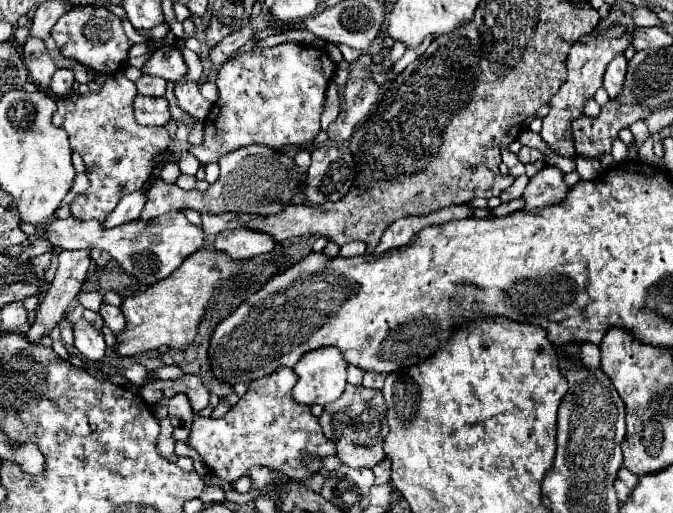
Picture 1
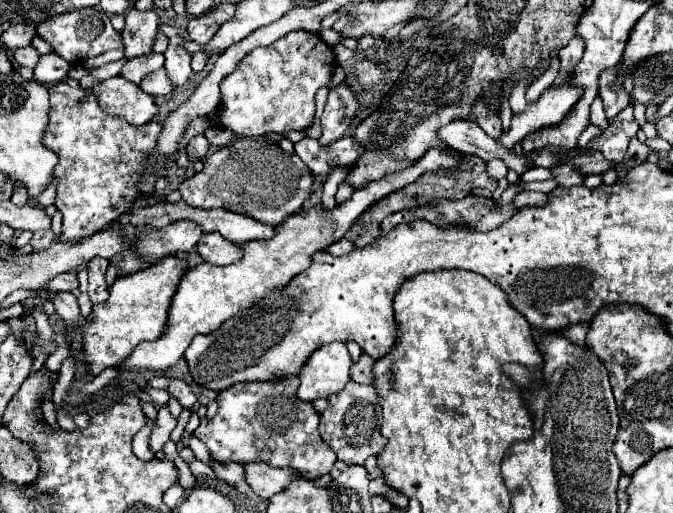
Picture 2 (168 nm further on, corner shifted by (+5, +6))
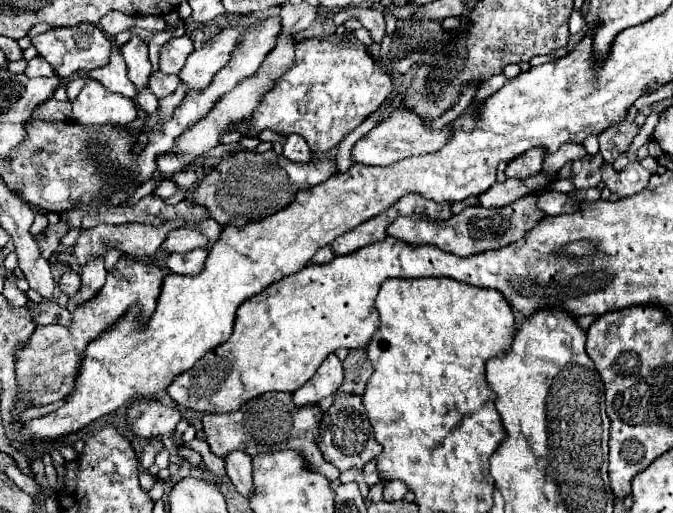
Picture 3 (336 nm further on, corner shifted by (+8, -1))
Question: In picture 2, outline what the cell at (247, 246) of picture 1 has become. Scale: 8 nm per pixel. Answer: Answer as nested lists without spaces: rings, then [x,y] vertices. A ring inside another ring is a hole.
[[[204,233],[202,239],[196,245],[198,255],[202,261],[212,265],[230,265],[240,259],[242,249],[234,243],[226,243],[224,237],[218,237],[218,233]]]

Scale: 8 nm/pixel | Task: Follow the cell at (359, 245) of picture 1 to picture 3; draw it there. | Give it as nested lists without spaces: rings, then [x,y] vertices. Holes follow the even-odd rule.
[[[323,246],[323,248],[319,248],[319,250],[317,250],[317,254],[311,258],[311,262],[315,262],[315,264],[329,264],[333,258],[335,258],[333,248]]]

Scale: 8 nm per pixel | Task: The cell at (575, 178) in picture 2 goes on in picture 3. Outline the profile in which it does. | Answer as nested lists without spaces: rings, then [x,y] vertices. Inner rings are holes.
[[[601,154],[591,156],[589,160],[577,160],[573,164],[573,174],[571,174],[571,182],[573,186],[579,188],[593,188],[601,182],[601,174],[599,174],[599,166],[603,164]]]

